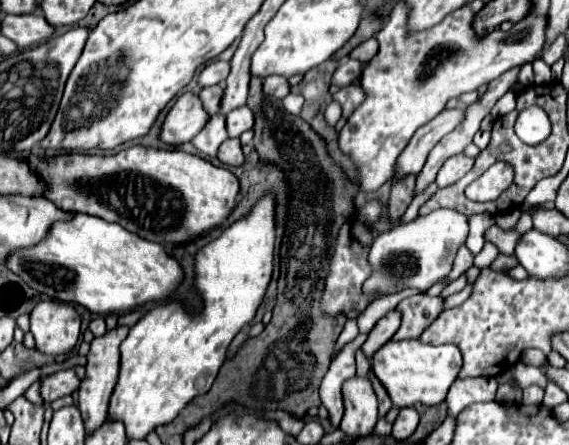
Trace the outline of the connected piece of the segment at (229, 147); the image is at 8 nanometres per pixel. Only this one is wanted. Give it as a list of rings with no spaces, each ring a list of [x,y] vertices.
[[[235,138],[225,140],[225,142],[219,146],[217,158],[221,160],[221,164],[227,164],[227,166],[241,166],[241,164],[243,164],[241,142],[239,142],[239,140],[235,140]]]

